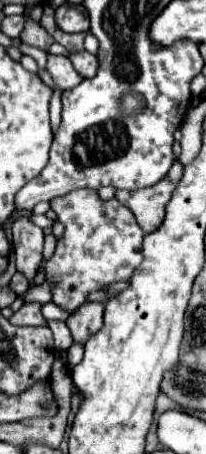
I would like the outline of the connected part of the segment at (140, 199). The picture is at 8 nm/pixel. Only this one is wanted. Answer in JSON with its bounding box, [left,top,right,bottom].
[115,159,183,233]

